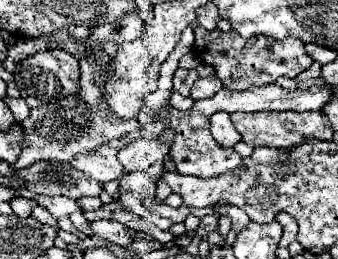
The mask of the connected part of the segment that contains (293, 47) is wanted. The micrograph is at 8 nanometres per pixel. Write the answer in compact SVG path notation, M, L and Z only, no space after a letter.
M201 26L195 28L195 54L201 62L215 68L217 78L223 82L227 90L247 90L253 86L273 84L279 76L297 78L305 72L313 58L307 56L303 50L303 42L295 38L287 40L271 40L267 36L255 36L251 40L243 40L235 30L221 32L221 30L205 30Z

